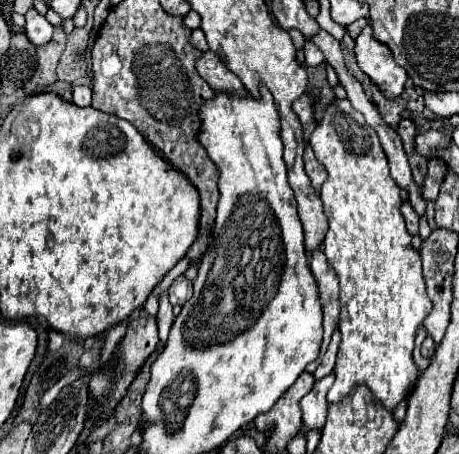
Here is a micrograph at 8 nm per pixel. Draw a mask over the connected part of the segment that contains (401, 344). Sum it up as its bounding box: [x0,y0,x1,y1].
[309,99,431,411]

